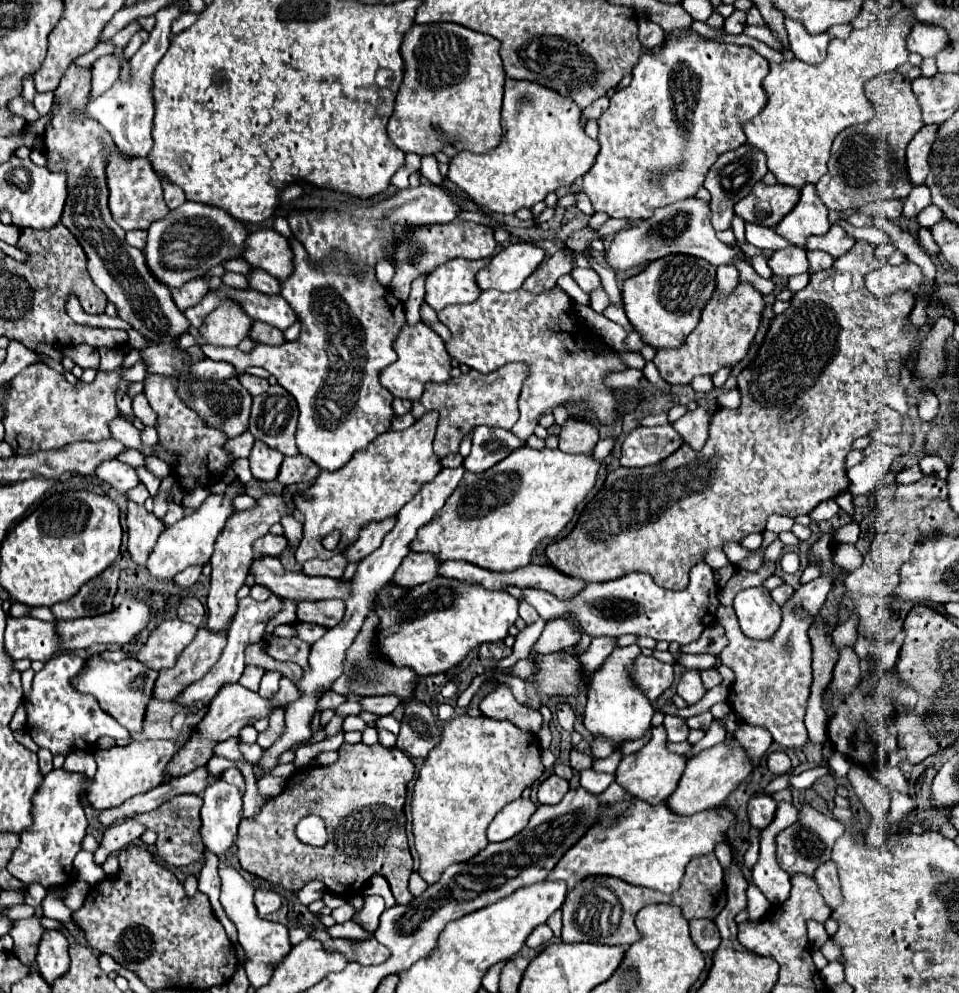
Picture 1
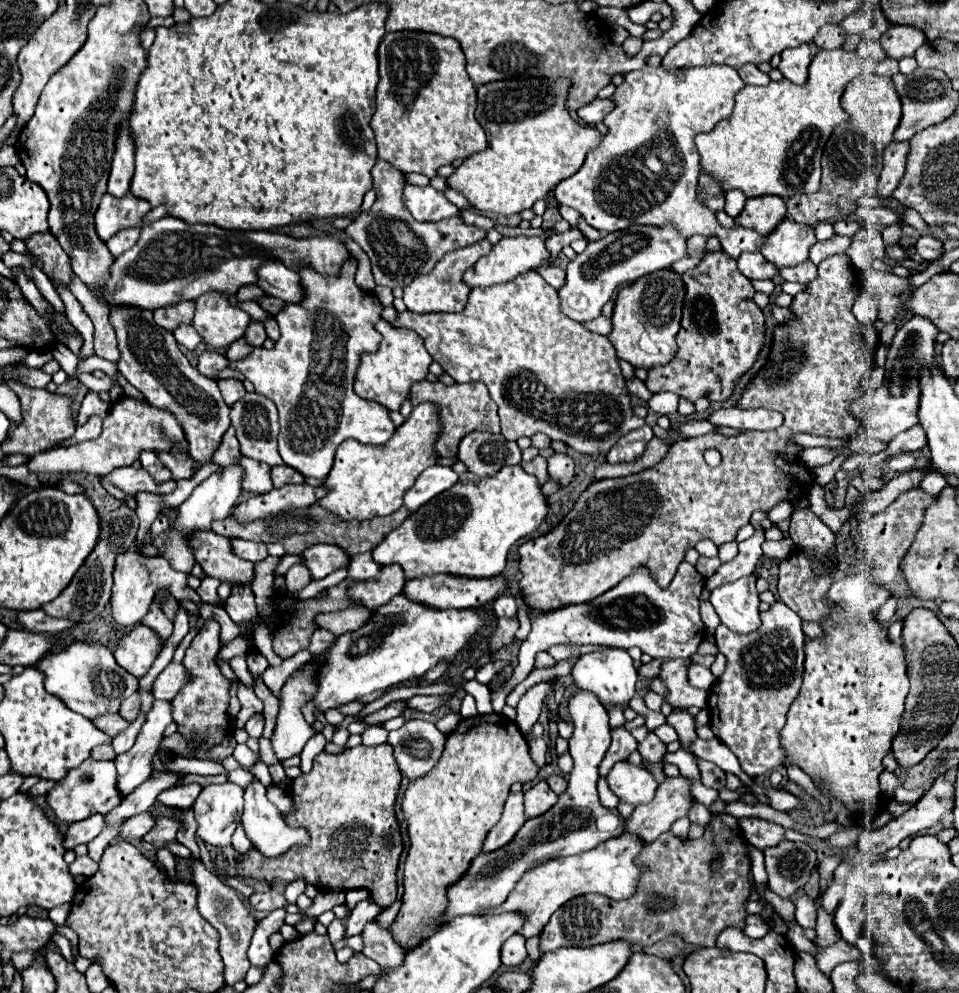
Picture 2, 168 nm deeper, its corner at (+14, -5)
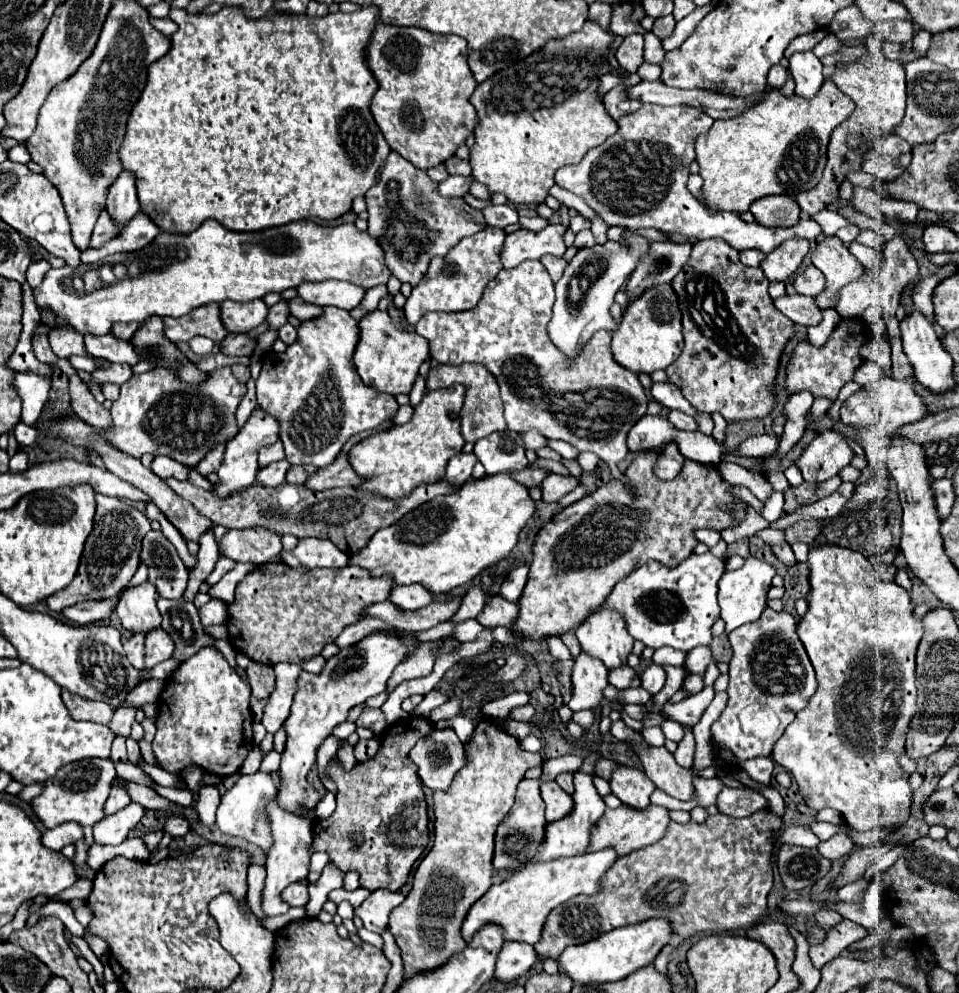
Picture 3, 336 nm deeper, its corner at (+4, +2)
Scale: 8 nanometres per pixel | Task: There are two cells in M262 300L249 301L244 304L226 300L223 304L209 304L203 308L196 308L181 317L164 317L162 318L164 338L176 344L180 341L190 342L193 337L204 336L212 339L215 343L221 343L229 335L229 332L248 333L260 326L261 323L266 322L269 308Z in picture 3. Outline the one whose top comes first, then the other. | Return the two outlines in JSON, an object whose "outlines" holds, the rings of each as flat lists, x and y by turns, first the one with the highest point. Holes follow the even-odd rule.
{"outlines":[[[230,300,224,301,221,304,221,319,228,332,248,333,266,322,269,308,262,300,249,301,244,304]],[[209,304,181,317,164,317,162,321,164,338,174,344,190,342,197,336,221,343,229,335,221,319,221,304]]]}

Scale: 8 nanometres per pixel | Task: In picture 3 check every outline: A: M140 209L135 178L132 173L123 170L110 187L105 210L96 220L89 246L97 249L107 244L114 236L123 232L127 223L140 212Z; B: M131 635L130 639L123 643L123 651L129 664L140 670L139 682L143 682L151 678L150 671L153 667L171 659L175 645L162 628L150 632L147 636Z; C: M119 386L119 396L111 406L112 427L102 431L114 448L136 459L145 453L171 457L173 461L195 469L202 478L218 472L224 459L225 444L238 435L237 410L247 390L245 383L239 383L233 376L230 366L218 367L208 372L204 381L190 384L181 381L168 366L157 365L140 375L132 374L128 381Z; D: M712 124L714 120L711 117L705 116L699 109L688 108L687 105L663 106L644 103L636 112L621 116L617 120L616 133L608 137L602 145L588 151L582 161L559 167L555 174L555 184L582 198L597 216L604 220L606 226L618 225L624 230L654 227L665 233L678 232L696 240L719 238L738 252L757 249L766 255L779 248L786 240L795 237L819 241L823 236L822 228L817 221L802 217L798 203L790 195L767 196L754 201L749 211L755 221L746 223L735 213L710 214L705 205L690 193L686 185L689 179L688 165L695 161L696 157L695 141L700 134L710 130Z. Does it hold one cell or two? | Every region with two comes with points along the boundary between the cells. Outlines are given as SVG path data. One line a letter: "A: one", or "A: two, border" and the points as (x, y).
A: two, border (105, 210), (115, 225), (118, 234)
B: two, border (145, 636), (143, 666), (141, 670)
C: two, border (224, 444), (218, 444), (195, 468)
D: two, border (801, 216), (796, 224), (786, 227), (764, 226), (755, 220)

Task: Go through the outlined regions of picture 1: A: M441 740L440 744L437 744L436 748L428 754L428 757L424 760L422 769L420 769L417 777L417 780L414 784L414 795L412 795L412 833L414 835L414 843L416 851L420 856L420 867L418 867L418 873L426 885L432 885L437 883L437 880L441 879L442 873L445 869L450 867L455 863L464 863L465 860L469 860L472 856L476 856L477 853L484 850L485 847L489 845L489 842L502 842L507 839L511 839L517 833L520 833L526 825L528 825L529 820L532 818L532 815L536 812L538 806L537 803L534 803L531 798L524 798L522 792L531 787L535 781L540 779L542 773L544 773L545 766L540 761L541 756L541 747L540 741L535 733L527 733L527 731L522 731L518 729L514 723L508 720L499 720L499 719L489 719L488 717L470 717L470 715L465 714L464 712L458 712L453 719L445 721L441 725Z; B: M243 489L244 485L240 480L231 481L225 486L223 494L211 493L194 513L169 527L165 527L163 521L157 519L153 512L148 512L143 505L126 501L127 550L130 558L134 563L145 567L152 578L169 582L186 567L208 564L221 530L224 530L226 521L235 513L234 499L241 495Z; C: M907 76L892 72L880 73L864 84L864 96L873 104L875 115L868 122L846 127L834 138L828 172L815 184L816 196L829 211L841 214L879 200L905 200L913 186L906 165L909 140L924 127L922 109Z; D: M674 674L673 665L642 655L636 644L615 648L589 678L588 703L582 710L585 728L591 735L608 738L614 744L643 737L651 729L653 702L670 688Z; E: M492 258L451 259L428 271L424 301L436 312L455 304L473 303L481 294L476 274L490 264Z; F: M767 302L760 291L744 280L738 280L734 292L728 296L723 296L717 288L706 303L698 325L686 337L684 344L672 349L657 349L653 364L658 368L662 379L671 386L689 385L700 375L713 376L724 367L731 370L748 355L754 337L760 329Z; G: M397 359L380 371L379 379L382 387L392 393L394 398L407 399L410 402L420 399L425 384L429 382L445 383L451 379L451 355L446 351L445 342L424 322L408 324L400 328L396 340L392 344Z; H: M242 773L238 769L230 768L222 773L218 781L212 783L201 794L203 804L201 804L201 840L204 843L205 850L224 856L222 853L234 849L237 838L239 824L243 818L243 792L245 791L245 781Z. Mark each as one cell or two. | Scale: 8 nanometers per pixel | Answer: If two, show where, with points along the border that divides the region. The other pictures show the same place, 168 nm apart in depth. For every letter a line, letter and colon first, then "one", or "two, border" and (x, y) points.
A: two, border (521, 796), (511, 800), (491, 820), (486, 830), (489, 841)
B: two, border (166, 527), (155, 540), (147, 556), (145, 566)
C: one
D: two, border (640, 653), (634, 660), (632, 677), (652, 702)
E: one
F: one
G: one
H: two, border (220, 777), (234, 784), (242, 792)

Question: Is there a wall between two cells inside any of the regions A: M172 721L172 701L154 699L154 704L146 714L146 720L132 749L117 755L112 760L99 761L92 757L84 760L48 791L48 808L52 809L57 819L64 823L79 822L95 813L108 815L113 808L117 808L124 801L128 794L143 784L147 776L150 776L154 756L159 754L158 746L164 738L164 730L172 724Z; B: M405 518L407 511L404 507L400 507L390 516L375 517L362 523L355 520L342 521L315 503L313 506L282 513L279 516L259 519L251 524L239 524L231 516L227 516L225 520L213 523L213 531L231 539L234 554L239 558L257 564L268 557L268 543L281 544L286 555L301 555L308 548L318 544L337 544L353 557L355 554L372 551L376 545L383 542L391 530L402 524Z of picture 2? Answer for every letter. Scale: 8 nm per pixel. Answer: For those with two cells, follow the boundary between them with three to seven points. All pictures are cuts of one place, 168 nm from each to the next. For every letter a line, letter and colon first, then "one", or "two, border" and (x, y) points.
A: two, border (115, 759), (116, 783), (124, 797)
B: two, border (231, 539), (233, 537), (242, 537), (263, 541), (266, 544)

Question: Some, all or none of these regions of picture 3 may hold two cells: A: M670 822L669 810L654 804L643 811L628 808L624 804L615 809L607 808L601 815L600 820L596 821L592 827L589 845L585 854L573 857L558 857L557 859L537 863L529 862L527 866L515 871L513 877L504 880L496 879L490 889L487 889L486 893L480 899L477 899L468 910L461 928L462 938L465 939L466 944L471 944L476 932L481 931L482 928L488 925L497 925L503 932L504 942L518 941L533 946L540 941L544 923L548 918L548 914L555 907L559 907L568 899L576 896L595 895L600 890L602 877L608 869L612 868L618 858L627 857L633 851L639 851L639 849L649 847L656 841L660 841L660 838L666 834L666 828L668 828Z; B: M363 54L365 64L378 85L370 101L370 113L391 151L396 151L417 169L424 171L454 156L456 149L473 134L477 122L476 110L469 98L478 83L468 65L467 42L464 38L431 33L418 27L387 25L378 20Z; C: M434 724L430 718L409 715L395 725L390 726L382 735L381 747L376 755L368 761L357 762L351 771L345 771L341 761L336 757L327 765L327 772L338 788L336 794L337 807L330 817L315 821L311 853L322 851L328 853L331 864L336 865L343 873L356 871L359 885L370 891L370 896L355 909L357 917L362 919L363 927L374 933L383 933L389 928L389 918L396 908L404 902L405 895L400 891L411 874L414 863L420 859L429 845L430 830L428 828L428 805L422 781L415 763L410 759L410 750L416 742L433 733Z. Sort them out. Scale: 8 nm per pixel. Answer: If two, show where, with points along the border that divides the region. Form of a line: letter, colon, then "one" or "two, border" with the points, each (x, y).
A: two, border (585, 853), (610, 847), (618, 857)
B: one
C: two, border (399, 890), (381, 887), (371, 892)

